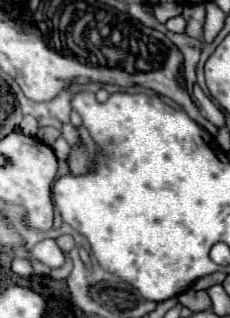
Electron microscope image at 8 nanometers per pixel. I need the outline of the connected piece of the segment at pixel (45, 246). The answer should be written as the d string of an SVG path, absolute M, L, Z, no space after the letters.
M42 240L32 248L34 258L38 258L42 264L46 264L48 268L60 268L64 264L64 252L58 248L58 244L54 240Z

